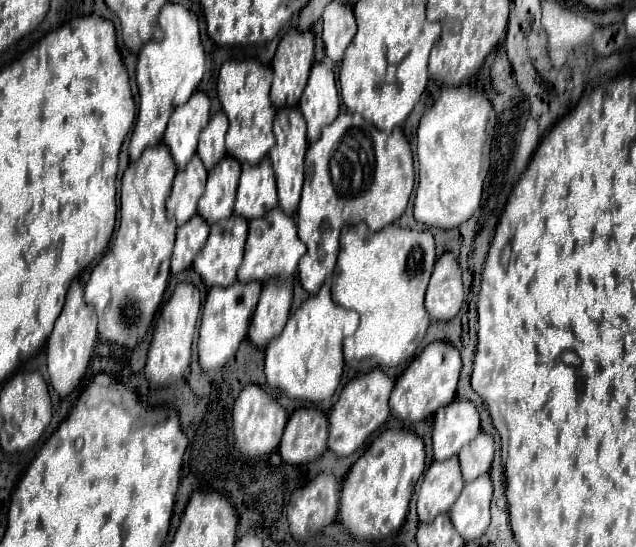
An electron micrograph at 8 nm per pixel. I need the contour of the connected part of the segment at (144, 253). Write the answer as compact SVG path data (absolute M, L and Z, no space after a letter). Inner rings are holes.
M159 144L145 150L137 162L131 162L121 178L119 228L85 284L85 302L93 304L97 310L101 340L121 346L135 346L151 328L163 302L177 228L173 220L167 218L165 200L169 196L175 172L177 166L169 154L169 148Z

